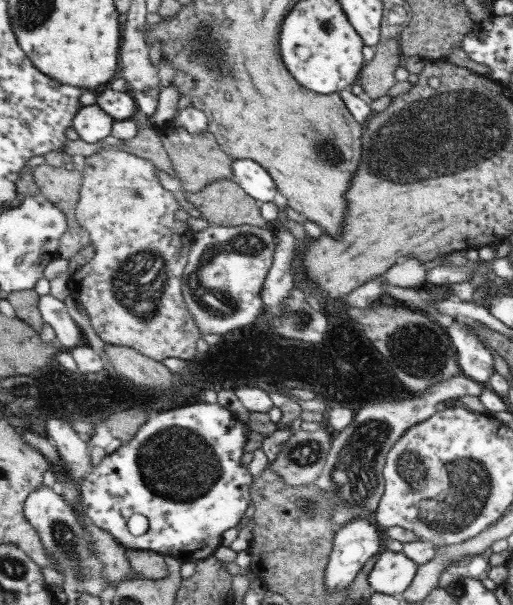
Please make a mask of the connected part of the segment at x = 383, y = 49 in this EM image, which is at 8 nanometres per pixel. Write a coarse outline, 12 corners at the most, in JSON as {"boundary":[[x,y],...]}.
{"boundary":[[394,38],[375,44],[358,76],[370,101],[394,84],[400,62]]}

